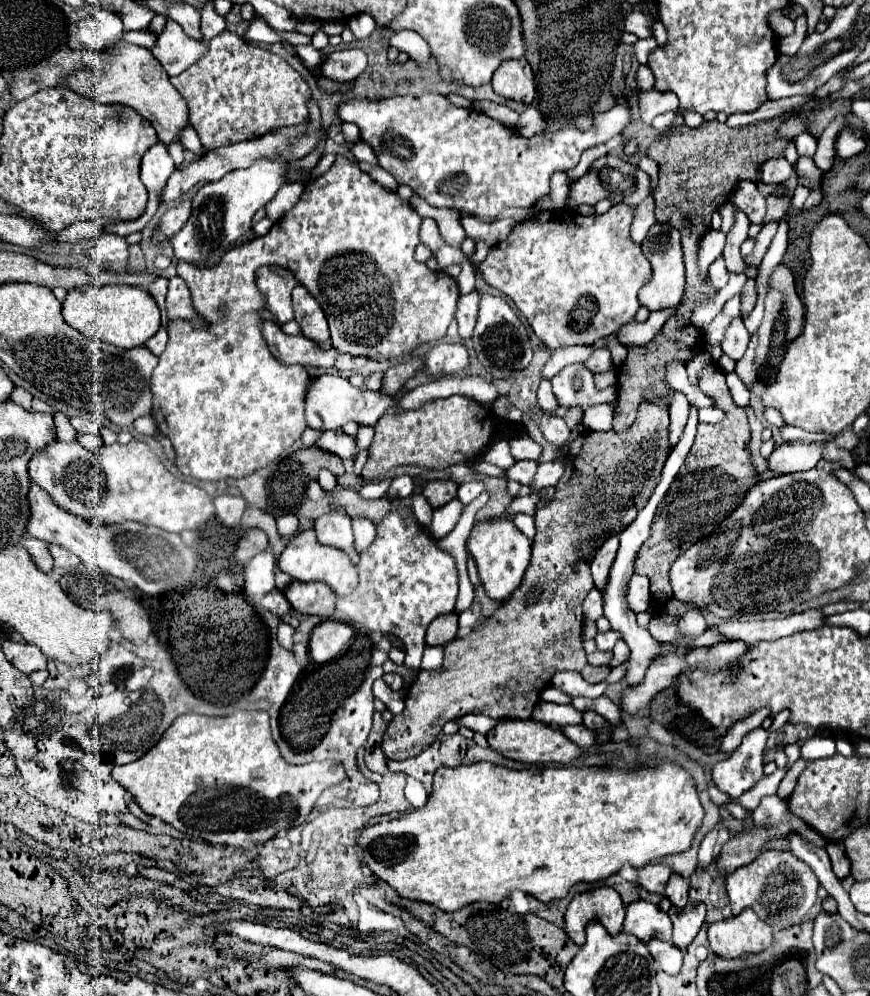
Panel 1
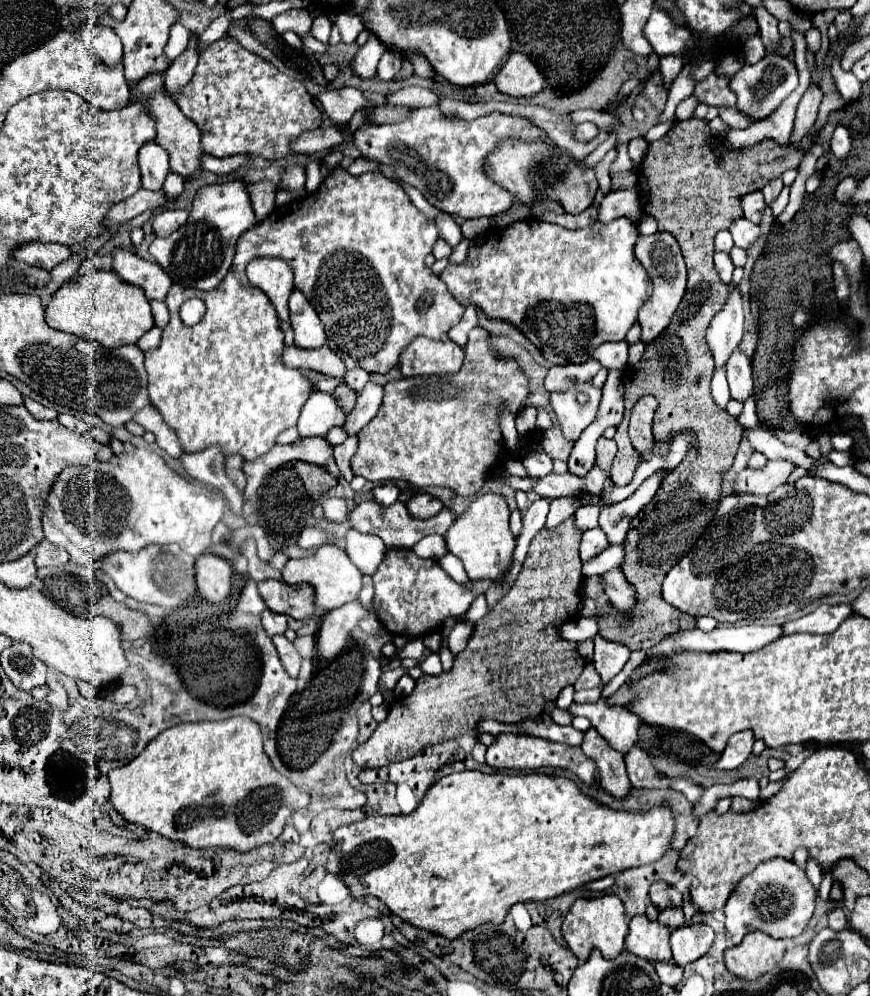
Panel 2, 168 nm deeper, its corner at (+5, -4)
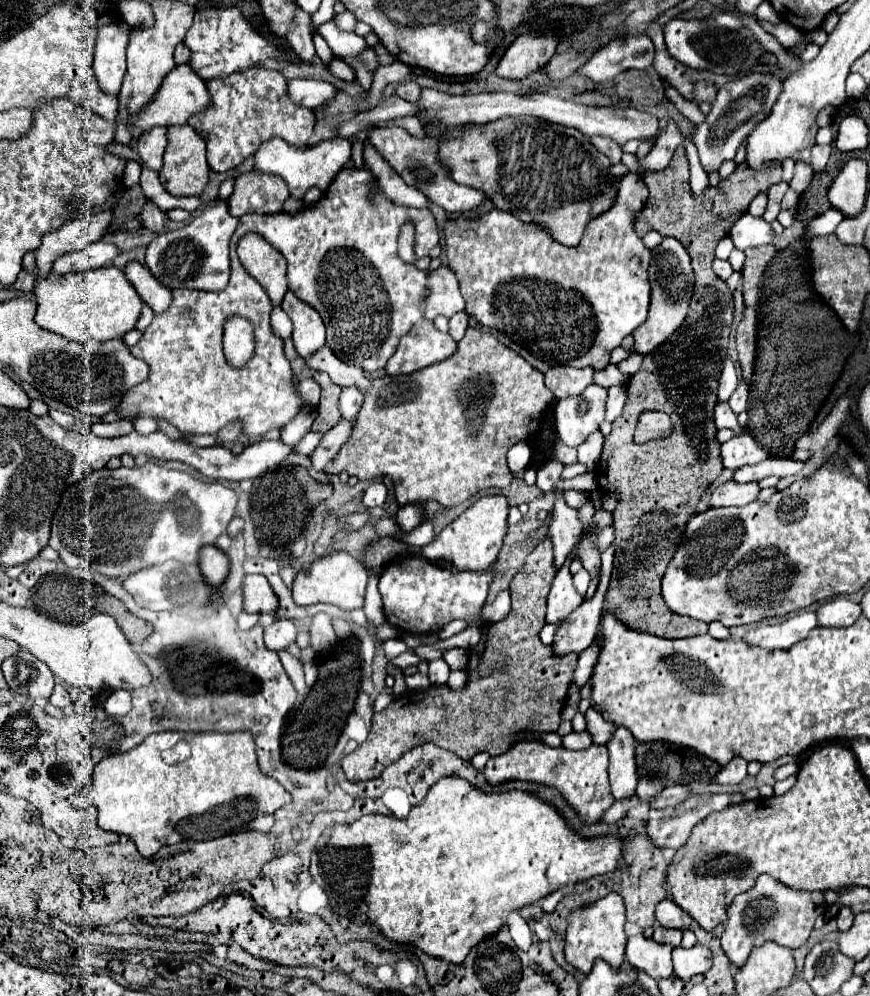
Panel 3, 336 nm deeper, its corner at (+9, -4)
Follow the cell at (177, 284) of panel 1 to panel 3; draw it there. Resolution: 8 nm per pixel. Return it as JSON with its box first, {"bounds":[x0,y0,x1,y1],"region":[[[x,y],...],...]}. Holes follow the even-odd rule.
{"bounds":[125,262,173,314],"region":[[[131,262],[125,268],[125,276],[133,284],[133,288],[137,290],[141,300],[147,306],[151,306],[151,310],[155,314],[163,314],[171,306],[171,300],[173,300],[171,290],[165,288],[163,284],[159,284],[153,278],[153,274],[147,270],[147,266],[141,266],[139,262]]]}

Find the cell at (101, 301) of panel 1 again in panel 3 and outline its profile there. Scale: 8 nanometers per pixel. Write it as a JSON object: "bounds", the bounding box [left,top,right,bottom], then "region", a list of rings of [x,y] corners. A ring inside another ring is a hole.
{"bounds":[35,266,141,342],"region":[[[115,266],[93,268],[75,274],[49,274],[35,282],[35,302],[37,314],[35,322],[67,340],[91,342],[91,340],[111,340],[123,338],[129,330],[135,328],[135,322],[141,312],[141,298],[125,278],[123,270]]]}

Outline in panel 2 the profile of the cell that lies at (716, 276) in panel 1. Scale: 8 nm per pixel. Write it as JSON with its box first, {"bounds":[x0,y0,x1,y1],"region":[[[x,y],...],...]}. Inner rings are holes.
{"bounds":[715,252,733,284],"region":[[[715,252],[715,270],[719,274],[719,278],[725,282],[725,284],[731,284],[731,272],[733,272],[733,262],[731,262],[731,256],[727,252]]]}

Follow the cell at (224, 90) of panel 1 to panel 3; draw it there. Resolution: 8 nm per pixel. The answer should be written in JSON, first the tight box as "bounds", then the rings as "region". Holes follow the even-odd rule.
{"bounds":[189,66,315,172],"region":[[[257,66],[227,78],[209,80],[207,88],[211,92],[211,106],[191,116],[189,124],[207,142],[207,162],[213,172],[227,172],[239,166],[245,158],[253,156],[267,138],[273,136],[279,136],[293,146],[307,146],[315,126],[315,114],[291,102],[287,96],[287,80],[279,72]]]}

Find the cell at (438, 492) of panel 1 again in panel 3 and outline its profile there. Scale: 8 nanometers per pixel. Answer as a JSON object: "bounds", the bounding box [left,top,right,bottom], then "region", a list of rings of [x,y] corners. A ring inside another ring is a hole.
{"bounds":[395,504,421,530],"region":[[[415,504],[401,506],[395,520],[399,522],[399,526],[403,526],[403,530],[413,530],[413,526],[419,526],[421,522],[421,508]]]}

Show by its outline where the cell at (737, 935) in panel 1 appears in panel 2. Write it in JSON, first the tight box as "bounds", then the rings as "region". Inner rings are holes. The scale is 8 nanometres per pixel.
{"bounds":[725,930,785,980],"region":[[[753,930],[745,934],[739,946],[725,950],[725,966],[731,974],[755,980],[765,972],[773,970],[785,952],[785,942],[775,940],[769,934]]]}

